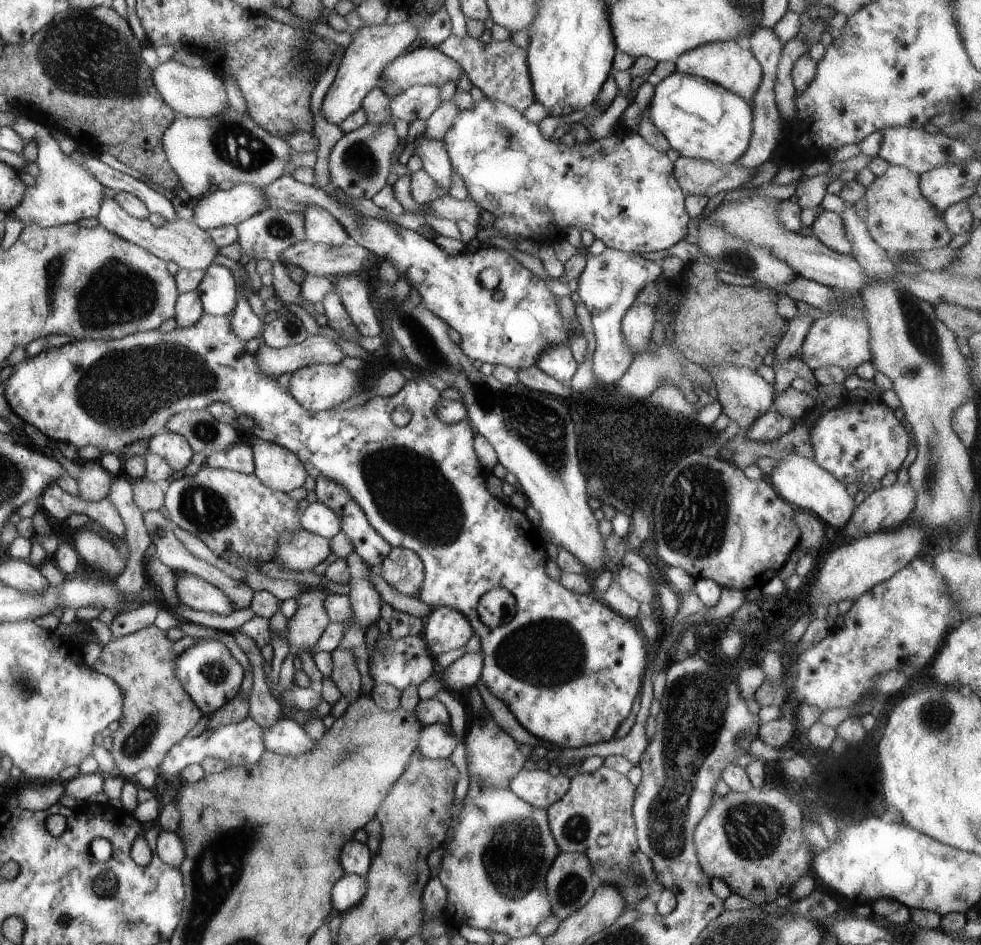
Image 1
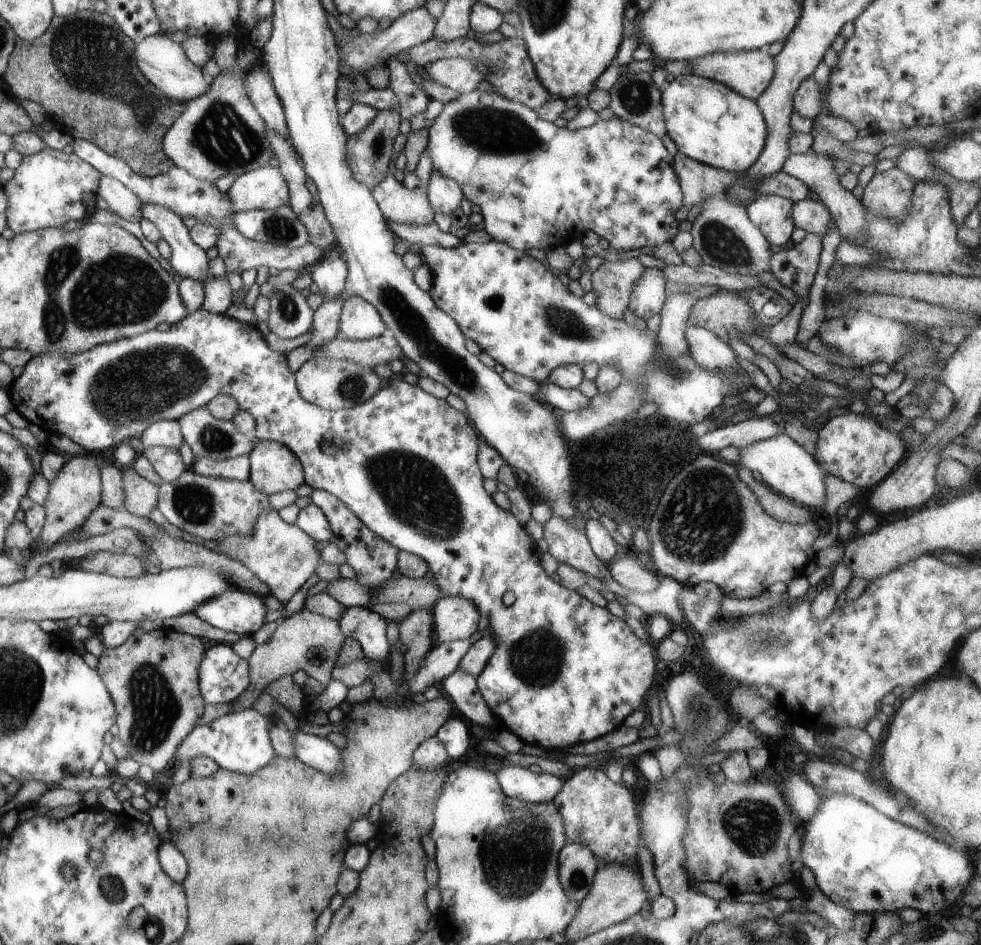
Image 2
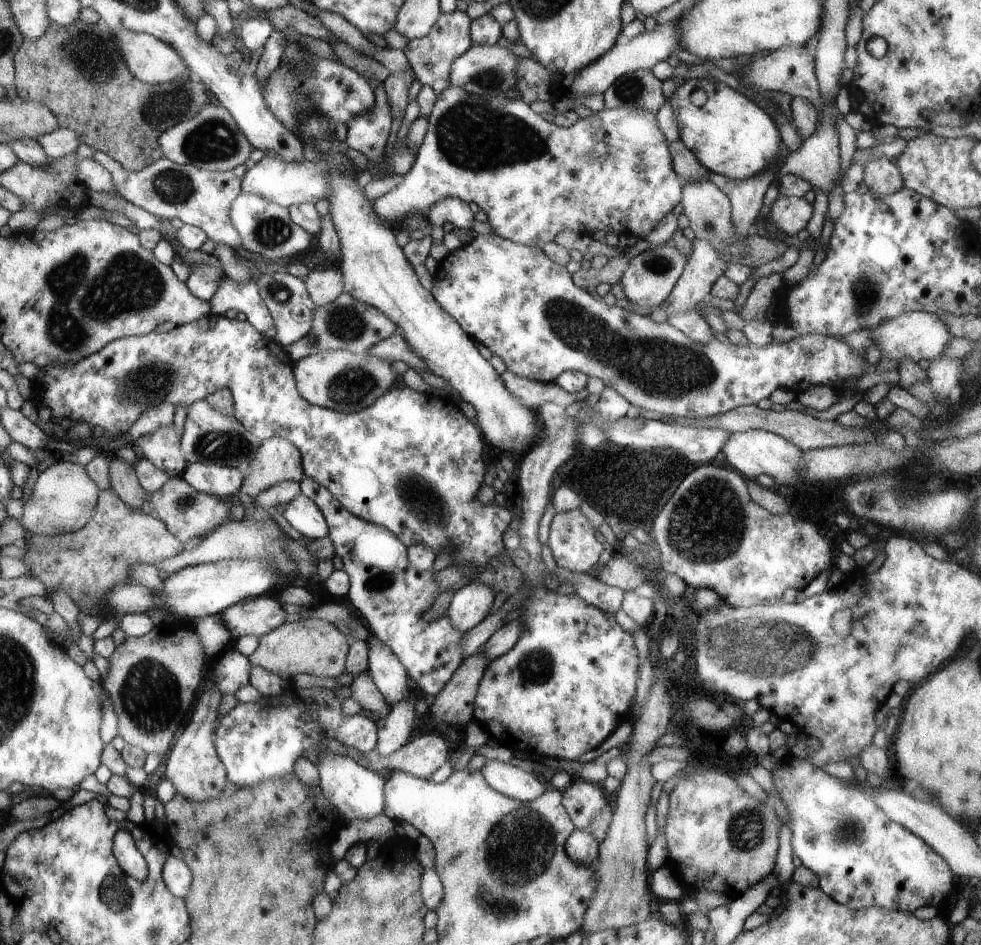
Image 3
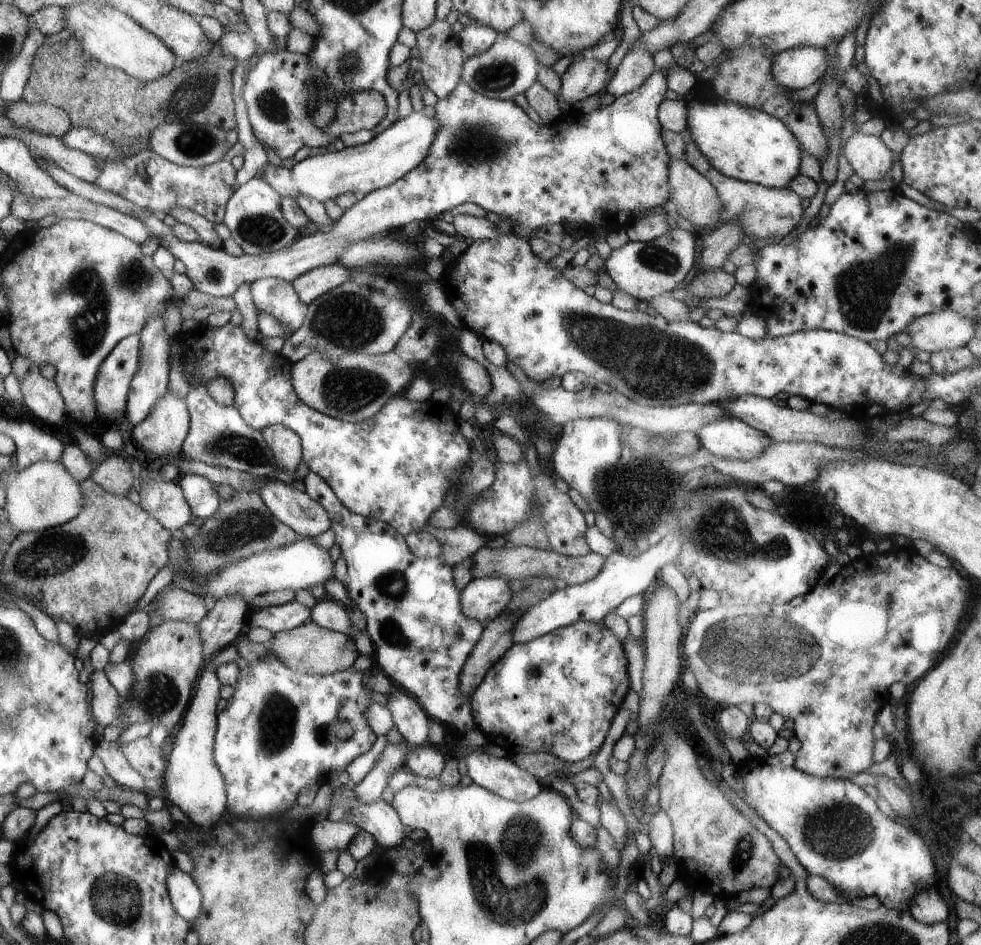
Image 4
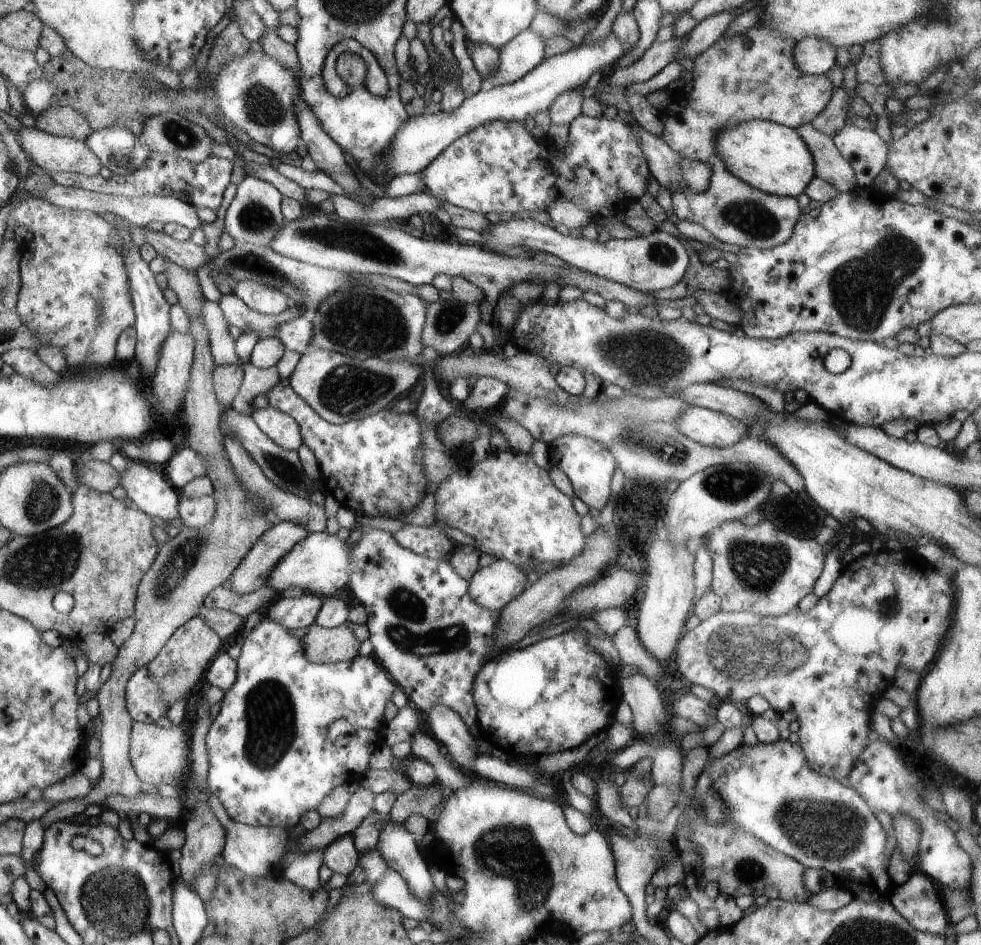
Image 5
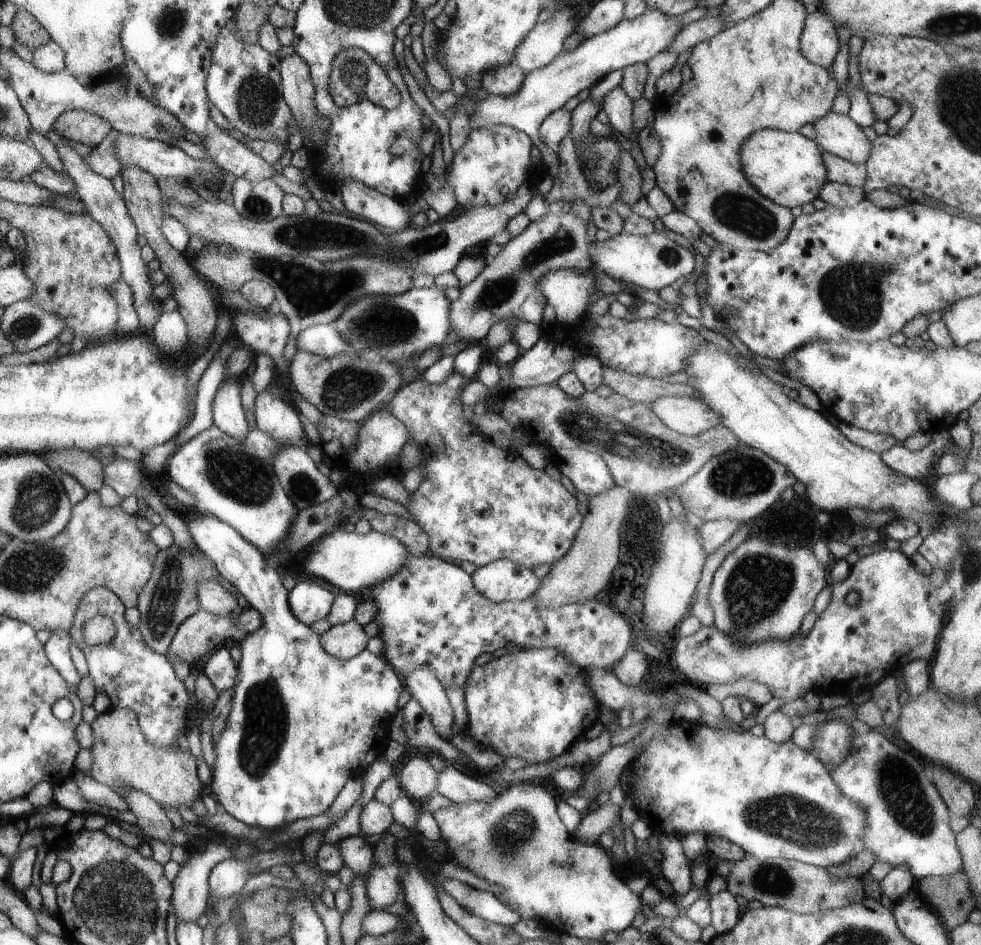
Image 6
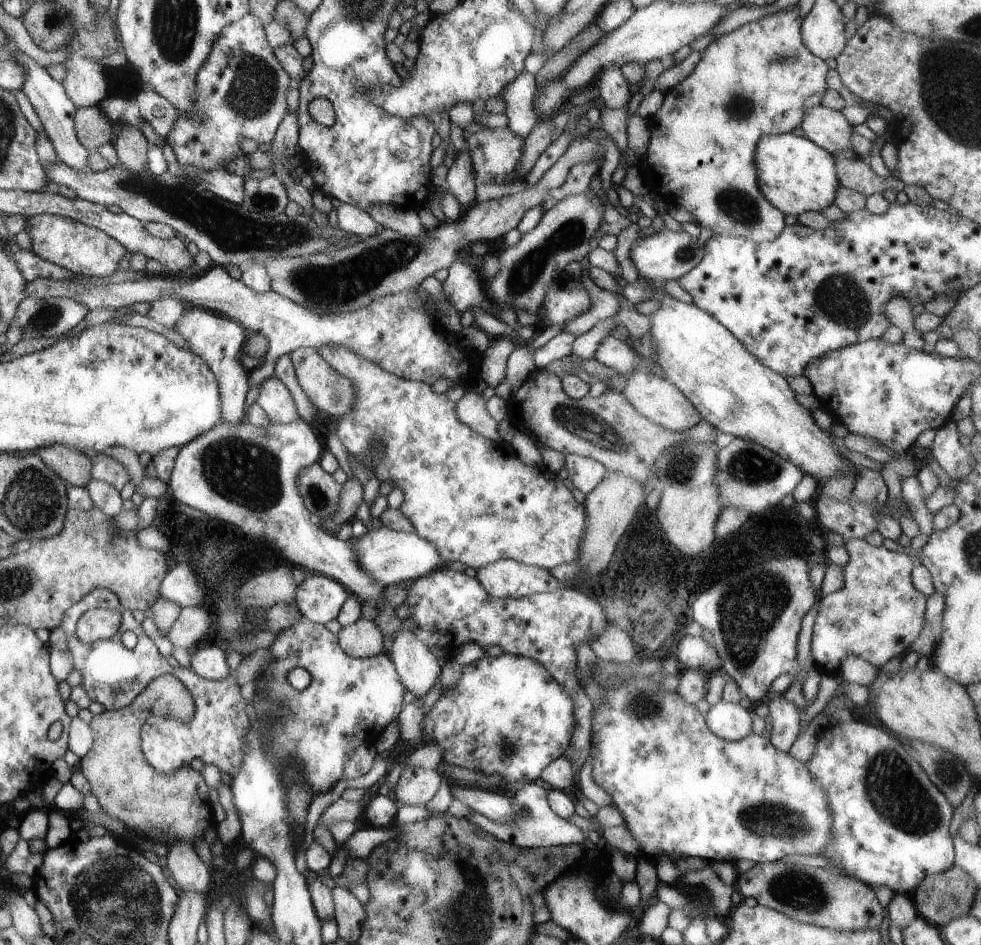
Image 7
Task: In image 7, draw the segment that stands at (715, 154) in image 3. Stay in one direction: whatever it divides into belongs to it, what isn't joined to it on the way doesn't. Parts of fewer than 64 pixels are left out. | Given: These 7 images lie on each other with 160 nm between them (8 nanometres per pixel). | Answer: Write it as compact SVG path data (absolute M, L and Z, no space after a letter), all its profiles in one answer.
M792 133L764 135L758 141L755 150L755 171L759 189L764 198L785 215L796 214L798 216L803 212L810 212L810 210L819 212L820 209L833 204L835 192L840 187L835 159L835 156L806 137L799 137Z

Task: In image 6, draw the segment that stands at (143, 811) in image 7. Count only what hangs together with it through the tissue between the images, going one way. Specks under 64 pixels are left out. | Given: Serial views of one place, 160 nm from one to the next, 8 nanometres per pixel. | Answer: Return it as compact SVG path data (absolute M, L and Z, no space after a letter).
M111 707L100 713L91 725L95 734L95 741L90 748L93 755L93 767L88 775L94 780L108 785L118 794L123 788L135 788L149 794L156 802L159 802L160 806L163 807L166 804L166 806L173 806L177 809L180 804L190 807L194 798L202 792L202 782L196 774L196 760L192 758L193 754L190 754L190 750L182 749L179 745L160 748L150 744L143 735L139 717L132 709Z

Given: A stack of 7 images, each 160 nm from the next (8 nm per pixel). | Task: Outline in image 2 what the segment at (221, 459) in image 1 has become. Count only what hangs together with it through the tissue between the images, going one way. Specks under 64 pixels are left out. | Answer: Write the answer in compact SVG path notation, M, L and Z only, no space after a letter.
M248 455L222 460L212 460L211 458L195 459L190 469L199 475L241 481L249 480L251 473Z

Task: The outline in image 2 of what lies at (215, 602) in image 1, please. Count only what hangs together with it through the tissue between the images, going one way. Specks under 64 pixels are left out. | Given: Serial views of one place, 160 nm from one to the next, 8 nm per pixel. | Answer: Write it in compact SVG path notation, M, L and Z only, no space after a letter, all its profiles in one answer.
M230 587L200 605L195 613L210 626L229 633L252 636L263 625L268 610L261 597Z

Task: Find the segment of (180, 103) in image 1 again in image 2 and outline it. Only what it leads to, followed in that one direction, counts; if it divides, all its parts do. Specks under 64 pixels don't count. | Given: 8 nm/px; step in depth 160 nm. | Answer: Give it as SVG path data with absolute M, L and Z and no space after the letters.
M168 34L150 35L139 43L135 43L135 59L148 81L166 93L173 101L182 103L186 108L190 101L210 91L212 80L203 69L195 66L186 57L181 44L169 39Z

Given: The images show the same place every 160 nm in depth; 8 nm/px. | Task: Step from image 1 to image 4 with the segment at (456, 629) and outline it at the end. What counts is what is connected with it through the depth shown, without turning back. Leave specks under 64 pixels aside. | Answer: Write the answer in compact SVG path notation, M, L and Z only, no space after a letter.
M500 577L472 579L461 590L462 612L486 626L505 612L514 592L508 581Z

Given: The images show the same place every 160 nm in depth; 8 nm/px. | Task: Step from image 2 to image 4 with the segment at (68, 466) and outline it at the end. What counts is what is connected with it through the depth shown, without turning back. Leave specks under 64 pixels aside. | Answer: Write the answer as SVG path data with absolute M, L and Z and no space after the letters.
M38 461L11 475L7 484L2 484L7 501L4 510L17 533L48 530L59 527L76 518L85 505L82 482L76 481L58 461Z

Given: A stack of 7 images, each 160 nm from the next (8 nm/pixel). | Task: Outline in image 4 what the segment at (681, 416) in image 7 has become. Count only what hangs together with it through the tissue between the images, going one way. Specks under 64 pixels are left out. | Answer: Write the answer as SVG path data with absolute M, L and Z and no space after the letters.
M736 417L704 425L696 434L701 446L713 455L745 461L756 459L769 445L776 443Z

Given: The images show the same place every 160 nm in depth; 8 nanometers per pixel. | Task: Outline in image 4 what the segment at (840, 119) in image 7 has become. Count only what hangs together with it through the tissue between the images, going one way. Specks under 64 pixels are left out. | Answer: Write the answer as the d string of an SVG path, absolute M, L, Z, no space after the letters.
M854 133L844 144L854 172L863 180L882 180L890 175L892 151L880 137Z

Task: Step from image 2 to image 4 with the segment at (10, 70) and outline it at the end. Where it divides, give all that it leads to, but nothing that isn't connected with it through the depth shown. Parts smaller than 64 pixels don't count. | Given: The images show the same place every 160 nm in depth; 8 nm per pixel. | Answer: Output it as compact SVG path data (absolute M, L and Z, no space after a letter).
M68 33L48 39L33 56L31 73L24 87L22 100L28 103L48 103L64 109L76 128L84 127L96 131L112 145L121 149L126 157L133 157L151 149L151 134L164 123L188 123L218 125L230 131L236 126L234 102L232 101L231 72L238 60L227 57L214 45L208 58L186 61L167 75L153 81L139 81L123 70L103 65L93 57L81 42Z

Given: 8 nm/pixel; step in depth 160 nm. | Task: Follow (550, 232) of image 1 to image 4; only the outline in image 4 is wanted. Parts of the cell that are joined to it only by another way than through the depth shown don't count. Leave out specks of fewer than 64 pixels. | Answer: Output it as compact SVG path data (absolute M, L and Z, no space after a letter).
M654 71L631 93L615 98L609 105L598 107L589 114L571 111L557 125L543 125L534 122L524 110L512 99L503 101L482 96L472 90L466 81L462 80L450 92L449 97L438 99L434 108L435 119L439 123L438 132L428 154L420 164L405 174L395 183L369 192L354 206L347 208L338 220L328 230L309 230L303 233L289 247L279 251L261 255L242 255L233 257L224 248L214 249L204 243L187 243L180 240L173 228L163 223L162 216L150 209L139 207L127 198L110 192L96 183L79 179L60 165L47 161L44 157L33 156L46 174L50 175L60 186L67 188L72 194L90 202L104 205L117 210L126 216L141 220L160 241L161 246L169 250L176 259L186 265L186 276L190 278L194 289L213 297L230 297L244 283L266 277L276 277L292 282L302 273L316 267L327 267L339 262L344 249L356 241L366 240L374 235L402 230L409 222L430 222L442 217L442 212L456 208L458 204L473 202L487 212L496 212L502 220L510 220L513 224L513 234L530 240L542 226L579 223L588 228L620 230L628 228L633 222L651 208L664 206L671 197L669 183L669 162L671 156L667 153L662 138L657 110L665 99L664 94L669 88L666 84L665 71Z

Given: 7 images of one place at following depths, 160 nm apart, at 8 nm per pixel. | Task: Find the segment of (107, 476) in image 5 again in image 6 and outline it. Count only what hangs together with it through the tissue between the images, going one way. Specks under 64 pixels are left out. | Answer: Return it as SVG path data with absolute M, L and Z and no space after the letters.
M62 449L47 453L48 464L61 474L73 476L87 491L99 491L104 482L100 459L80 449Z

